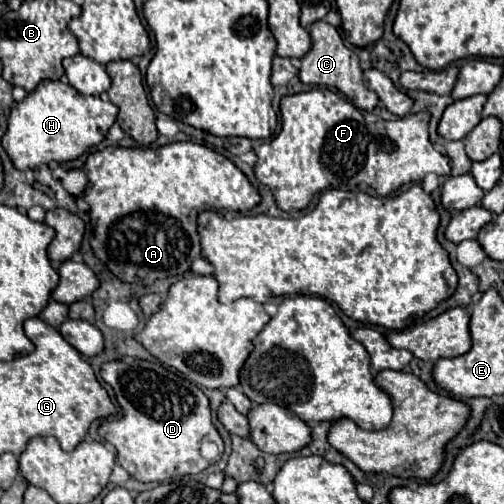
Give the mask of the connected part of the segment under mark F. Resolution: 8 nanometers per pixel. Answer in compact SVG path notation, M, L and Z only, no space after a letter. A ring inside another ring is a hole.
M317 88L317 90L285 96L281 100L283 128L281 128L279 136L275 136L269 144L255 146L255 156L257 156L255 178L273 192L275 202L281 210L291 212L291 210L303 210L311 202L315 192L323 192L327 188L353 190L355 186L365 182L371 188L375 188L375 192L379 196L387 196L403 184L423 180L423 176L429 172L449 176L449 170L451 170L449 160L431 148L429 130L427 130L429 118L431 116L427 112L417 112L417 114L409 114L409 116L403 116L397 120L373 122L373 124L369 124L369 130L367 130L363 112L359 112L347 98L343 98L341 94L337 94L333 90ZM305 182L309 182L307 184L309 192L305 192L305 188L301 188L301 184L305 184Z

